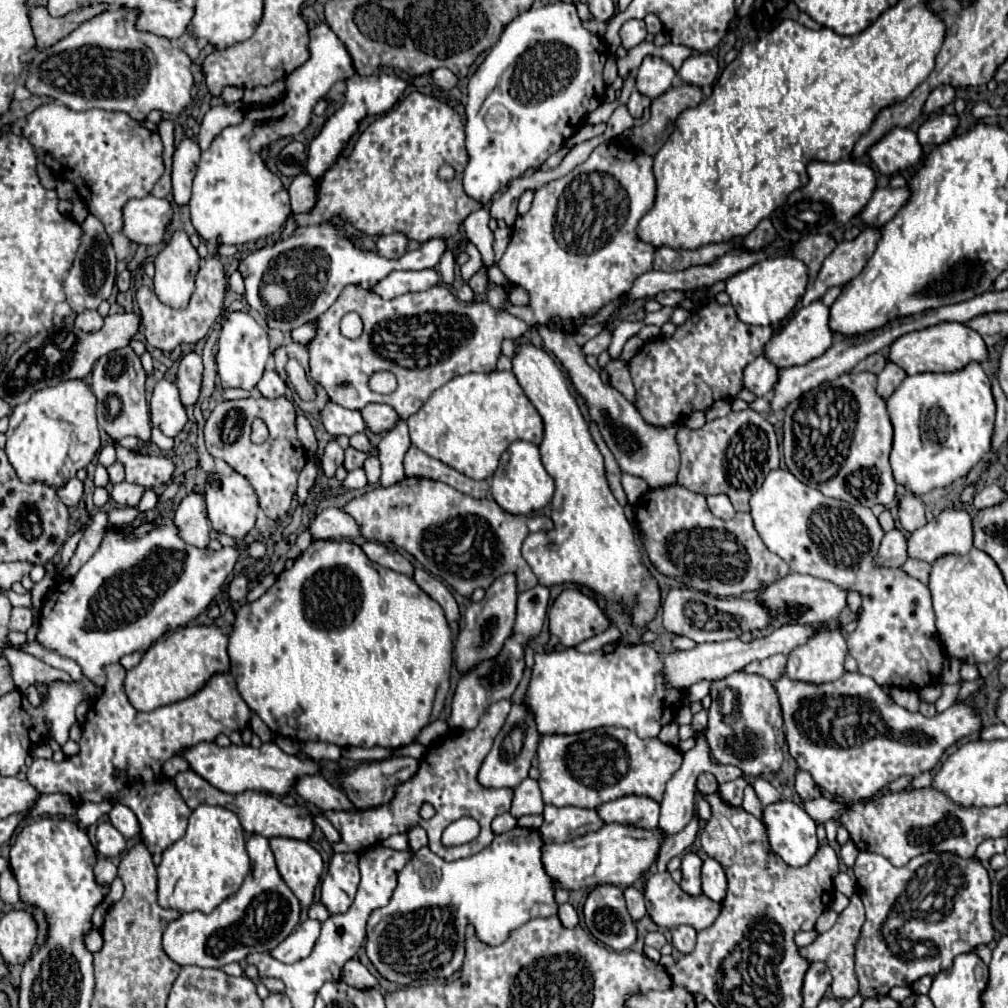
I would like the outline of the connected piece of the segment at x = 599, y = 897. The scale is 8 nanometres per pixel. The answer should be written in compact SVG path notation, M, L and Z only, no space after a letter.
M596 886L586 898L584 918L590 934L614 950L626 950L636 942L636 928L618 886Z

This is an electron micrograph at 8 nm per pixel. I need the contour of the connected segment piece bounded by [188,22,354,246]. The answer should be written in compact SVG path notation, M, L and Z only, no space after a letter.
M326 22L310 30L308 50L310 58L286 78L286 98L280 104L252 108L250 112L246 108L244 122L224 128L210 148L202 152L188 208L192 226L206 242L212 240L218 244L236 246L256 242L258 238L276 234L292 214L288 190L276 174L266 170L260 158L260 148L264 148L268 142L274 142L278 136L294 136L302 132L310 124L314 104L328 94L330 86L354 74L346 46Z

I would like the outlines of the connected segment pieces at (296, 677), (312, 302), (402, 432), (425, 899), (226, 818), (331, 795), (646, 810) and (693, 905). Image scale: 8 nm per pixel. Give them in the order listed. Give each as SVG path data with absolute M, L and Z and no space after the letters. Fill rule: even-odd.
M316 540L296 560L296 564L292 568L284 570L276 578L274 586L262 598L258 598L252 604L244 604L238 610L238 616L234 620L234 628L232 628L232 634L230 634L228 654L230 654L232 676L236 680L238 692L242 694L242 698L250 706L250 710L256 712L262 718L262 722L274 734L292 738L296 742L322 740L322 742L330 742L330 744L336 744L336 746L398 748L398 746L412 744L414 738L418 736L418 732L430 724L431 715L432 721L441 717L445 706L443 704L445 704L450 690L453 642L448 622L446 622L446 618L442 614L442 608L412 578L408 578L408 576L404 576L400 572L394 572L390 568L382 568L382 566L372 564L368 560L368 556L364 554L364 550L356 542L350 542L350 540L340 540L340 542L338 540Z
M320 224L320 226L306 226L296 228L294 234L286 240L278 240L276 244L268 248L260 248L250 252L238 266L240 274L246 282L246 302L252 310L258 310L266 320L268 328L282 328L292 330L296 326L302 326L320 314L324 314L344 286L358 284L362 288L374 288L382 278L386 278L392 270L424 270L434 268L442 254L446 252L446 240L444 238L432 238L426 240L418 250L408 250L398 260L388 260L382 256L376 256L372 252L364 252L356 248L350 240L338 236L338 230L332 224ZM262 284L278 284L290 290L290 302L280 308L270 308L264 304L260 286Z
M400 420L392 430L388 430L376 448L378 448L380 466L382 466L380 486L388 486L388 484L398 482L400 478L404 478L402 460L404 460L406 450L410 448L406 422Z
M520 826L506 834L494 836L492 844L478 854L454 862L442 860L430 848L420 848L398 874L398 886L390 902L376 910L382 914L380 922L374 924L374 914L368 920L366 954L374 968L380 972L380 976L400 986L424 980L436 982L442 978L450 978L462 966L464 930L468 924L474 926L481 942L496 946L508 938L510 930L520 928L532 918L554 916L558 910L554 902L554 886L542 870L540 848L542 840L538 838L538 832Z
M202 804L192 812L186 834L162 854L158 866L158 904L182 914L192 910L208 914L242 886L248 872L250 858L238 816L228 808Z
M320 774L302 776L296 784L296 794L320 810L336 810L336 812L356 810L356 806L346 798L346 794L328 784Z
M624 796L598 806L596 812L606 824L626 824L644 830L654 830L658 826L660 806L658 802L646 796Z
M662 872L662 874L652 874L646 880L646 890L644 890L644 900L646 900L646 910L650 914L650 918L660 926L660 928L668 928L674 930L682 924L692 926L694 930L704 930L708 926L714 924L714 920L720 914L720 904L710 900L706 894L700 896L690 896L688 892L684 892L670 876L670 872Z

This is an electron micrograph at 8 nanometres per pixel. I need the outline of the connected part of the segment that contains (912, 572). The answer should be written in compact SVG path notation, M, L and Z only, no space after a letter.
M908 560L902 568L900 568L902 572L906 572L908 576L914 576L914 578L918 578L920 582L924 582L924 584L928 584L928 576L930 576L930 564L926 564L926 562L920 562L920 560Z

